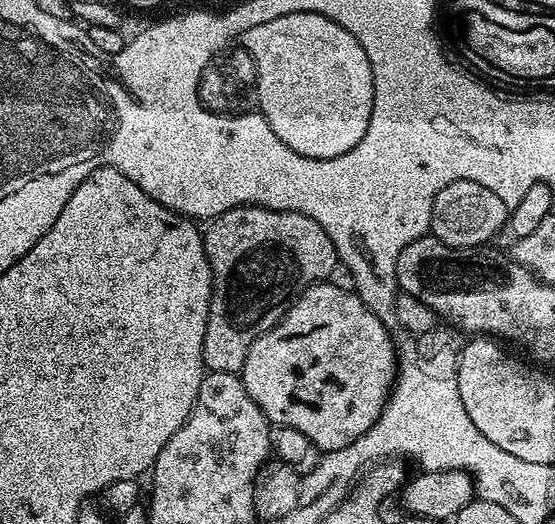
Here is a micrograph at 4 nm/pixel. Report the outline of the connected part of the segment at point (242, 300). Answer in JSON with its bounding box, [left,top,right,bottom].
[203,209,339,373]

